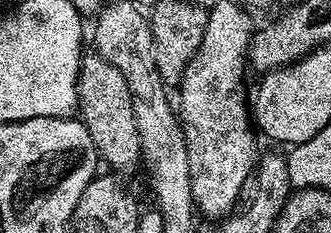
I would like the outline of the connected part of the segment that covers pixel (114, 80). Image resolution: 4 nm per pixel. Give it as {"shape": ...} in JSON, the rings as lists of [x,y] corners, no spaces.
{"shape":[[[90,51],[83,56],[78,72],[78,108],[80,119],[92,135],[99,158],[114,169],[134,169],[143,160],[140,131],[136,127],[136,115],[132,111],[132,95],[128,83],[112,63]]]}

